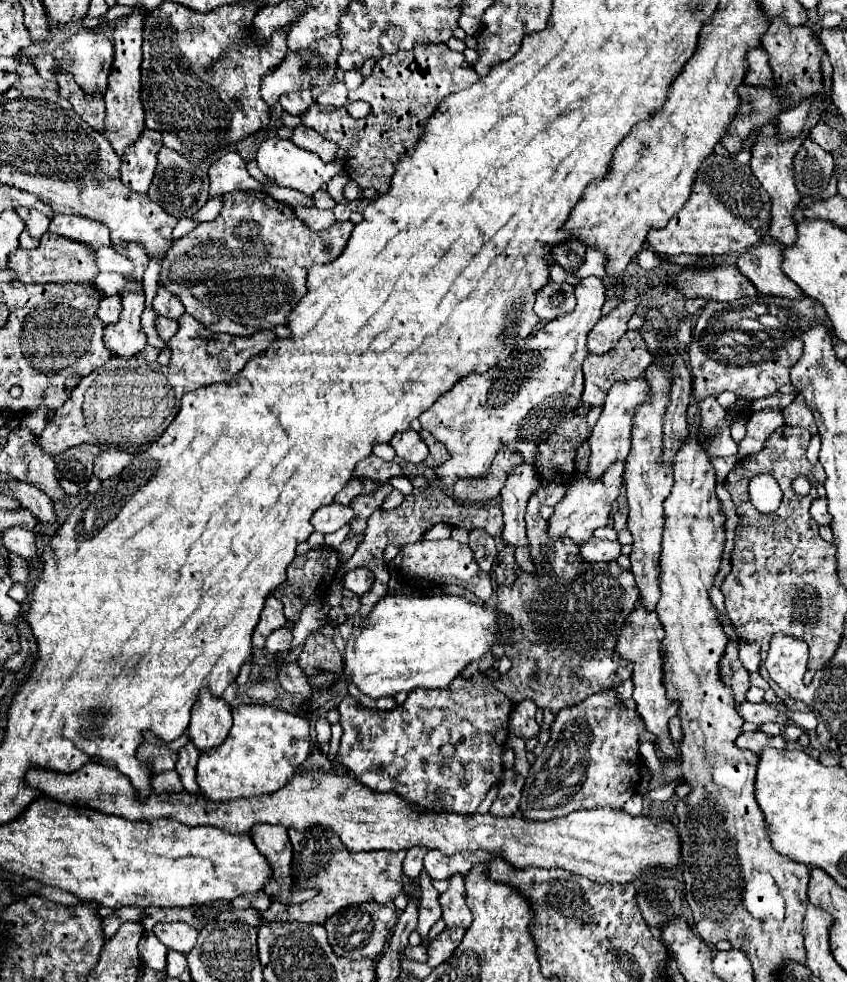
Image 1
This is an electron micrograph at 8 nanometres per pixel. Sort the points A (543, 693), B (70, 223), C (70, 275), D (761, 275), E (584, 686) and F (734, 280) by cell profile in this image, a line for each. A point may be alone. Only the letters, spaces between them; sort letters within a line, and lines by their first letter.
A E
B
C
D
F

